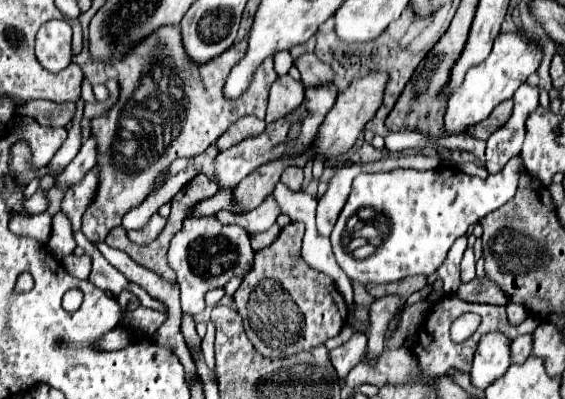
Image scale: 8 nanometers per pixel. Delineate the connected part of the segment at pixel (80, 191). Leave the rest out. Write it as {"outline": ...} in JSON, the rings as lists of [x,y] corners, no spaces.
{"outline":[[[92,169],[90,173],[86,173],[86,177],[80,183],[76,183],[74,187],[70,187],[64,193],[60,211],[70,219],[73,231],[81,229],[82,215],[84,215],[88,203],[94,197],[94,191],[96,191],[96,179],[98,179],[98,169],[96,171]]]}

